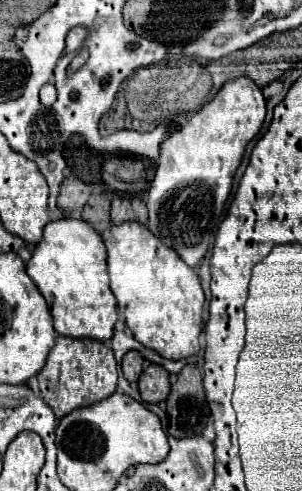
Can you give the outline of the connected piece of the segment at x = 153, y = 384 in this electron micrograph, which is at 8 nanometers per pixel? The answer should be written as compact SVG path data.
M148 365L138 381L144 403L162 403L170 395L170 373L160 365Z

